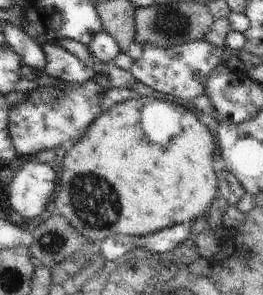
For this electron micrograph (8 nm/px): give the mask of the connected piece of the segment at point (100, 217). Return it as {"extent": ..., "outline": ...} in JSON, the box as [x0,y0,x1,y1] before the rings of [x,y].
{"extent":[52,96,219,243],"outline":[[[152,96],[137,97],[131,100],[120,102],[112,106],[106,112],[102,112],[96,120],[92,120],[92,124],[88,126],[88,132],[84,134],[74,144],[69,144],[66,150],[68,152],[62,168],[62,180],[60,180],[60,192],[58,196],[52,200],[53,202],[53,215],[64,216],[87,239],[88,242],[101,243],[111,235],[135,235],[147,236],[162,230],[162,228],[172,228],[174,224],[182,224],[182,222],[194,222],[197,218],[206,215],[211,208],[211,205],[216,202],[218,193],[218,168],[219,166],[214,162],[214,136],[208,128],[200,122],[200,120],[184,106],[176,104],[168,99],[156,99]]]}

